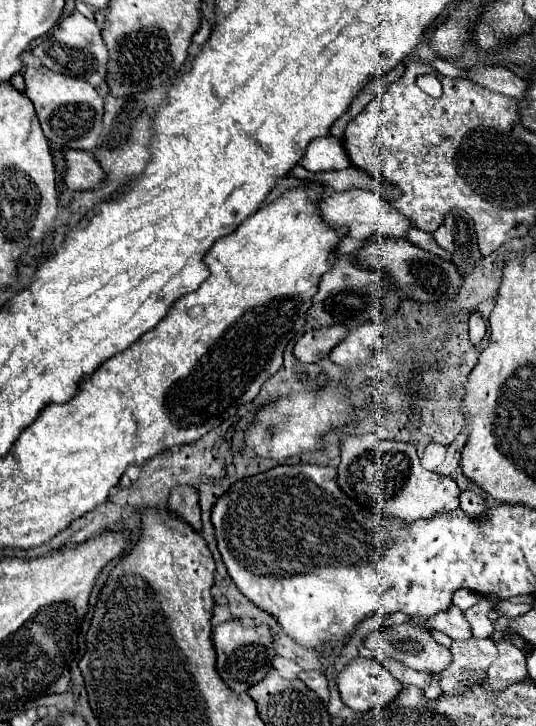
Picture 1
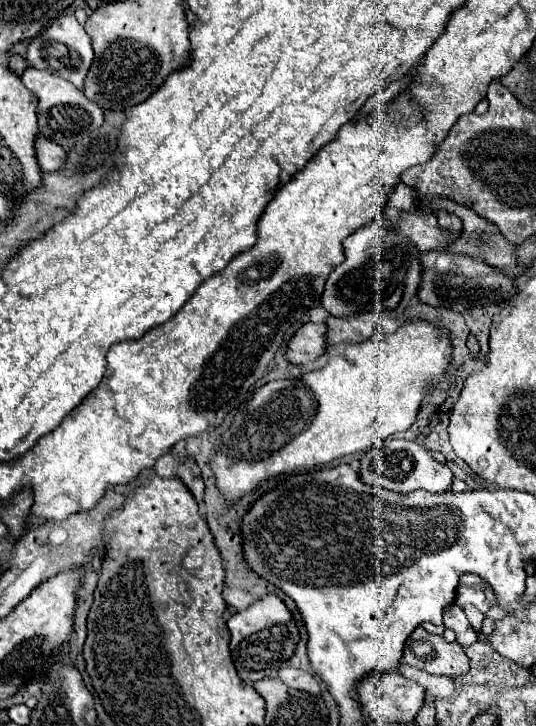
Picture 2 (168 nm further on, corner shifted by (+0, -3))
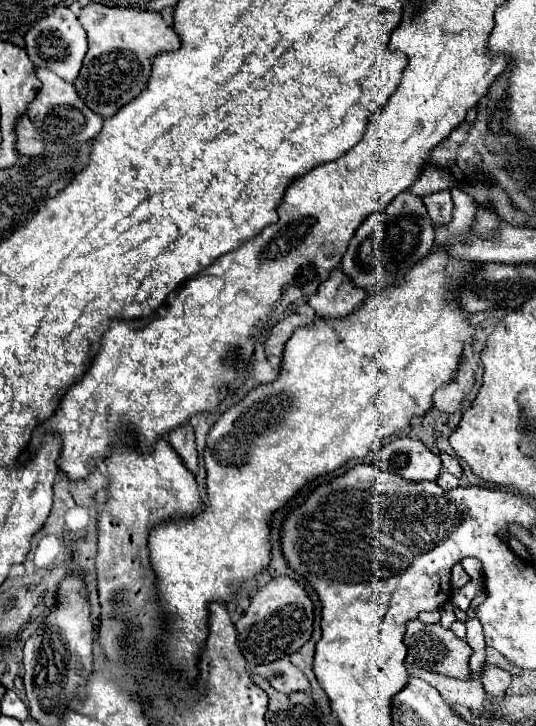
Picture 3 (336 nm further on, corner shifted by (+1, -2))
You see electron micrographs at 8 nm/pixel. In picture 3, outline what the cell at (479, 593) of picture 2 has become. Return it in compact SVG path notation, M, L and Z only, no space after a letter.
M463 558L461 560L461 566L465 568L465 572L475 580L475 578L479 578L481 576L481 562L477 560L477 558Z

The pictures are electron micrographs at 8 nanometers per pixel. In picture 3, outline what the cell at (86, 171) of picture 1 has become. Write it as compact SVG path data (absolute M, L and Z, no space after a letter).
M23 114L17 124L15 124L15 134L17 134L17 142L15 148L19 154L25 156L35 156L35 154L43 154L45 150L45 142L41 140L39 132L35 130L33 122L29 120L27 114Z

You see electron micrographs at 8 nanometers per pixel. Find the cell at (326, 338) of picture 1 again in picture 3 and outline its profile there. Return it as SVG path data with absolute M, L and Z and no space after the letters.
M289 314L287 318L279 320L273 328L271 328L271 334L267 336L265 340L265 354L267 354L267 360L269 364L279 370L281 368L281 358L283 358L283 346L287 342L287 338L293 334L293 330L297 326L305 326L309 322L309 318L305 316L299 316L299 314Z

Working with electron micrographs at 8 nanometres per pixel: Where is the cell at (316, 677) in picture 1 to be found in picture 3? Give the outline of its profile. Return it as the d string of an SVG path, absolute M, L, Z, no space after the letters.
M273 660L269 664L259 664L255 666L255 674L267 678L277 692L283 692L283 694L309 692L309 680L289 660Z

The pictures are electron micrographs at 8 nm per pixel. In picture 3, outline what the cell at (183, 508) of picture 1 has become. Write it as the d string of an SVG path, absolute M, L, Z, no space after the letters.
M185 422L183 426L177 426L175 430L171 430L171 434L167 434L167 442L175 448L177 454L181 454L185 466L193 474L197 474L197 450L195 450L193 426L189 422Z

